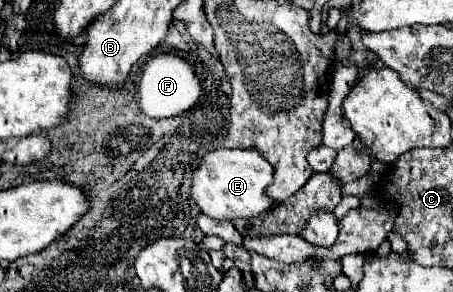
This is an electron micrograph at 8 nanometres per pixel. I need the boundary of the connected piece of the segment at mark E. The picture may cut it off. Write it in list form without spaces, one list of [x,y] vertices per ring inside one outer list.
[[[214,149],[206,153],[194,171],[190,197],[196,201],[196,205],[202,209],[204,215],[232,221],[236,217],[256,217],[272,207],[276,207],[276,201],[272,201],[264,189],[272,183],[274,169],[270,163],[256,151],[256,149]]]

